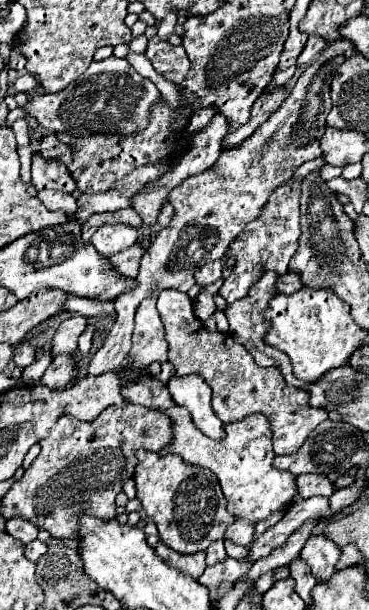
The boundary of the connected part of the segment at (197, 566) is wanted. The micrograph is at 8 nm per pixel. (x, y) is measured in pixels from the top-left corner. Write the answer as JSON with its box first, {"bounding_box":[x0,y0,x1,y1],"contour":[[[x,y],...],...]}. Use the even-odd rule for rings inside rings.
{"bounding_box":[156,543,204,579],"contour":[[[164,543],[156,545],[156,553],[174,569],[178,569],[184,575],[192,575],[192,579],[198,579],[204,573],[204,553],[192,553],[192,555],[180,555],[176,551],[172,551],[170,547],[166,547]]]}

